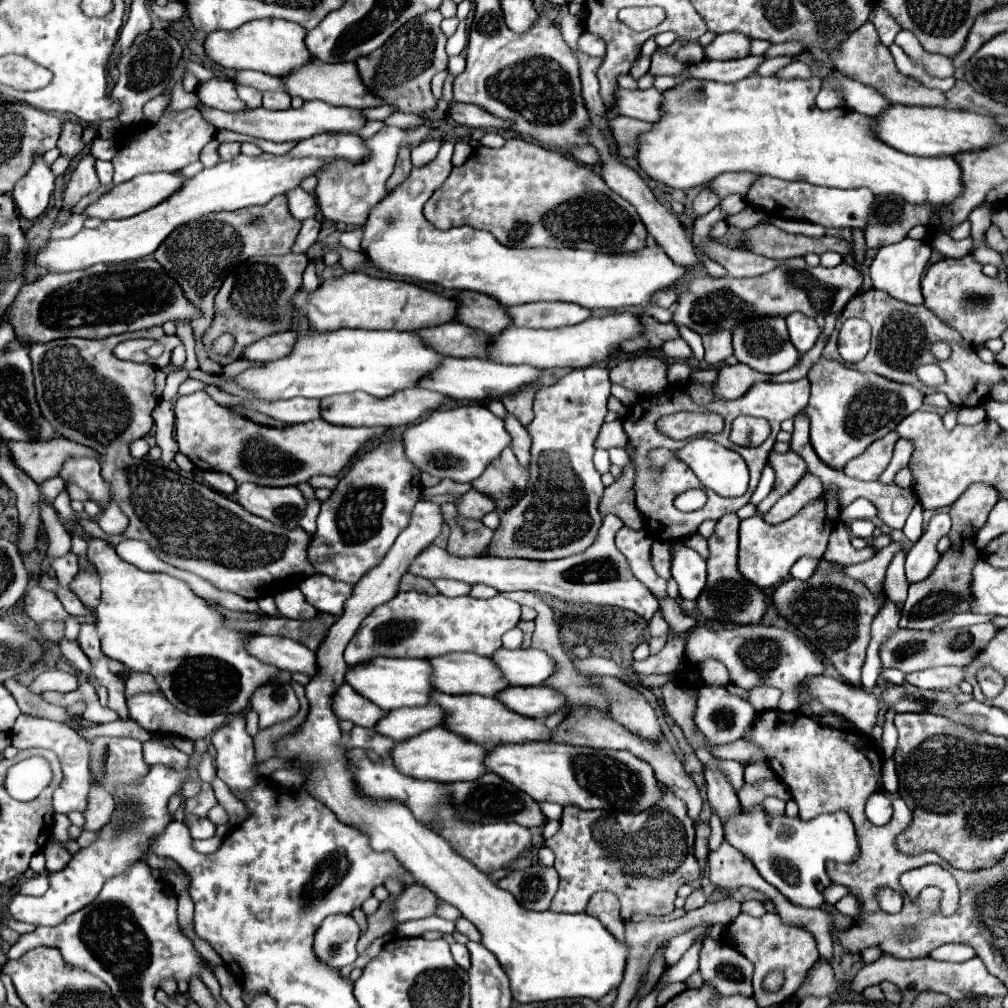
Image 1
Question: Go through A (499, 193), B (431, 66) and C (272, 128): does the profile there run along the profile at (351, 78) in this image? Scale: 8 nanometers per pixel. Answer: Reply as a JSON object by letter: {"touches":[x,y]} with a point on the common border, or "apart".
{"A":"apart","B":{"touches":[365,83]},"C":{"touches":[334,105]}}

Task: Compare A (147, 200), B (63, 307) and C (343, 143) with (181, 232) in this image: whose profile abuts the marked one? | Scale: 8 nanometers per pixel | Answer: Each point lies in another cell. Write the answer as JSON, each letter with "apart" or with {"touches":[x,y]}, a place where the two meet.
{"A":"apart","B":{"touches":[179,287]},"C":{"touches":[217,211]}}

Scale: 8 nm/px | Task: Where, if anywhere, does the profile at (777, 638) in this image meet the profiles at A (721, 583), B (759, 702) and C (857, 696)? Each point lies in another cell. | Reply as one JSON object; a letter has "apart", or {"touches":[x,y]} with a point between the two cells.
{"A":{"touches":[743,624]},"B":{"touches":[757,686]},"C":{"touches":[810,677]}}

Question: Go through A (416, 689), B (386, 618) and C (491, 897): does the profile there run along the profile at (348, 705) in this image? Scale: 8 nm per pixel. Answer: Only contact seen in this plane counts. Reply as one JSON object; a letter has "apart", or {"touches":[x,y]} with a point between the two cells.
{"A":{"touches":[365,696]},"B":"apart","C":{"touches":[332,700]}}

